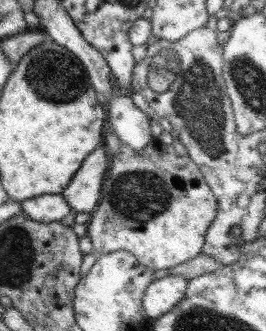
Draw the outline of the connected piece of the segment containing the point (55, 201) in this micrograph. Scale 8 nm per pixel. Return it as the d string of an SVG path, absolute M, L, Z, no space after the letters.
M62 194L34 196L34 198L28 198L20 204L24 214L36 222L60 221L61 218L72 212L70 205L66 203L66 199Z

